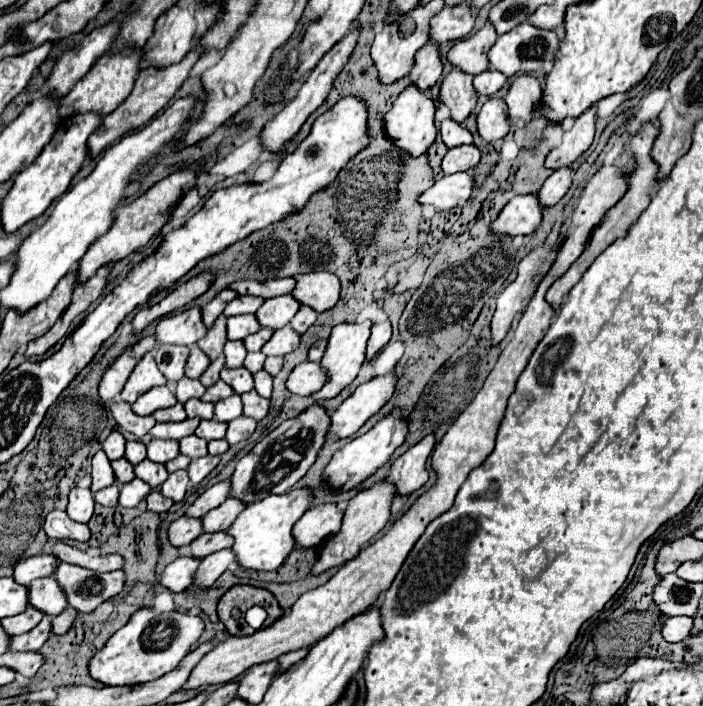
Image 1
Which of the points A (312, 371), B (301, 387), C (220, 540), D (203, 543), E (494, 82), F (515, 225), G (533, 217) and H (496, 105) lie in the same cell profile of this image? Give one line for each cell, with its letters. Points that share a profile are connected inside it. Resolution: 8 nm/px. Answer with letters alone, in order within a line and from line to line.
A B
C D
E
F G
H

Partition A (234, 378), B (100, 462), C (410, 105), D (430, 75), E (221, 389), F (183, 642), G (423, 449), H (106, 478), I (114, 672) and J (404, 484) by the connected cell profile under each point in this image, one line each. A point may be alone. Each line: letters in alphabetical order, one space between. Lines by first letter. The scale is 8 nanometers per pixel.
A
B H
C
D
E
F I
G J

